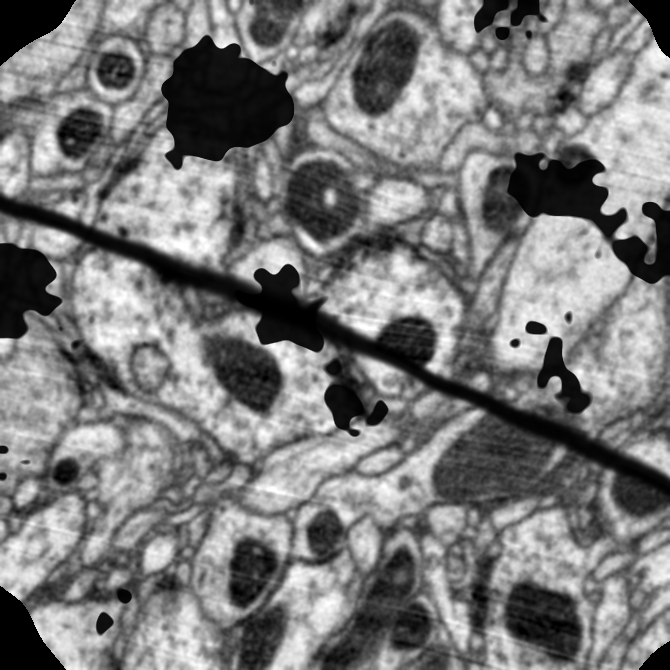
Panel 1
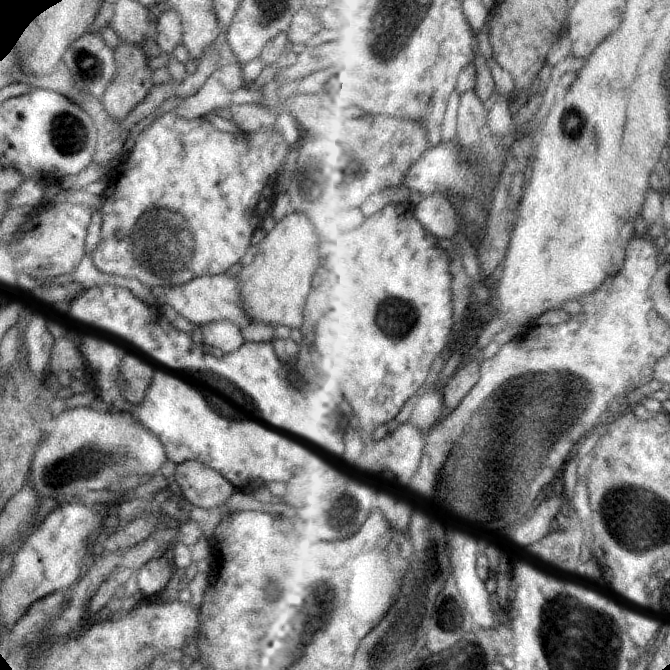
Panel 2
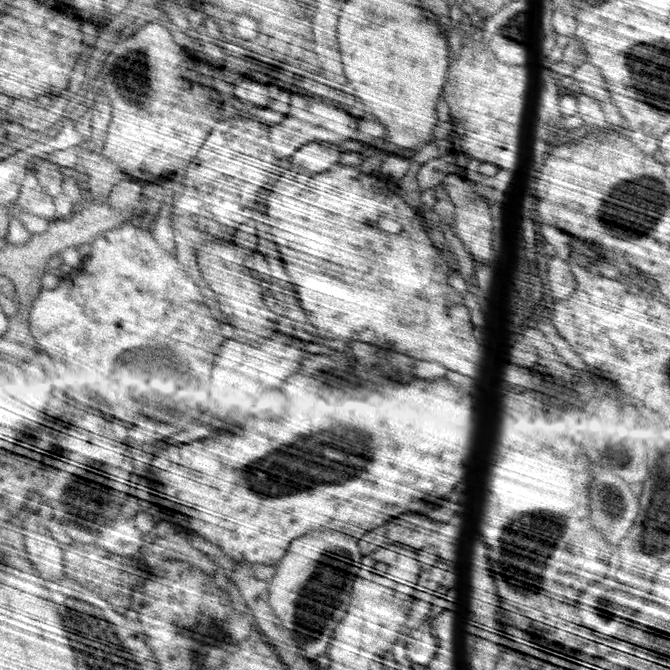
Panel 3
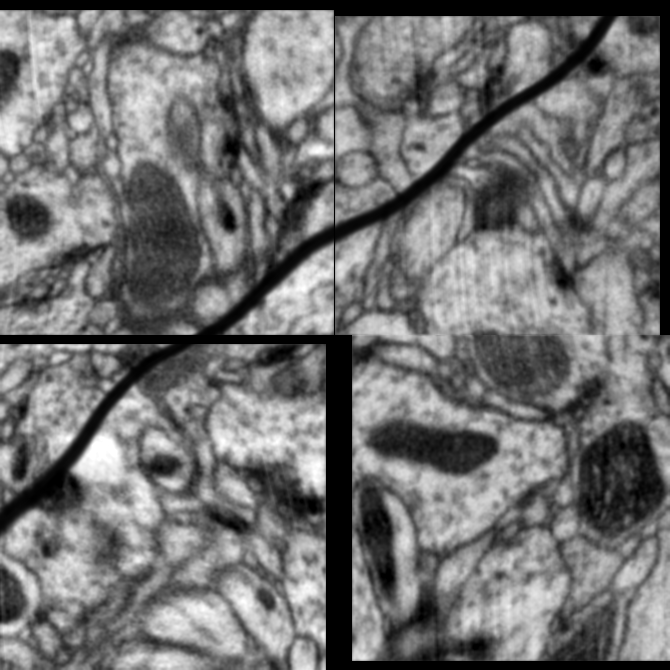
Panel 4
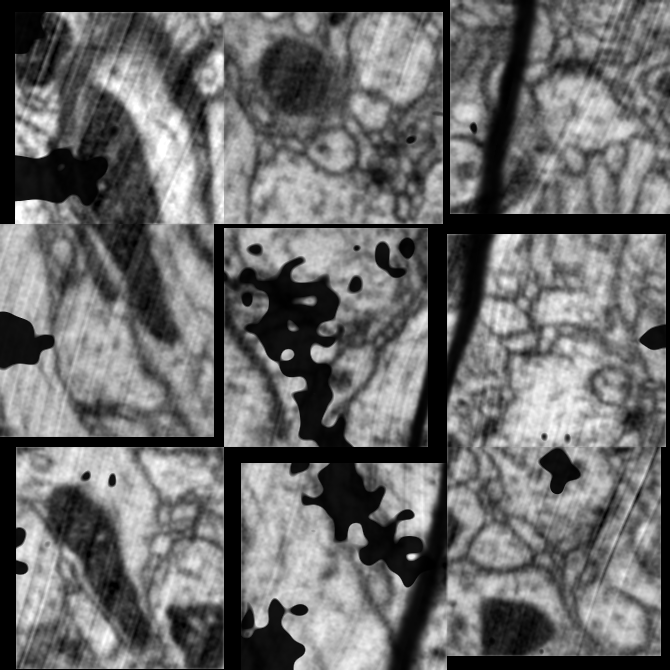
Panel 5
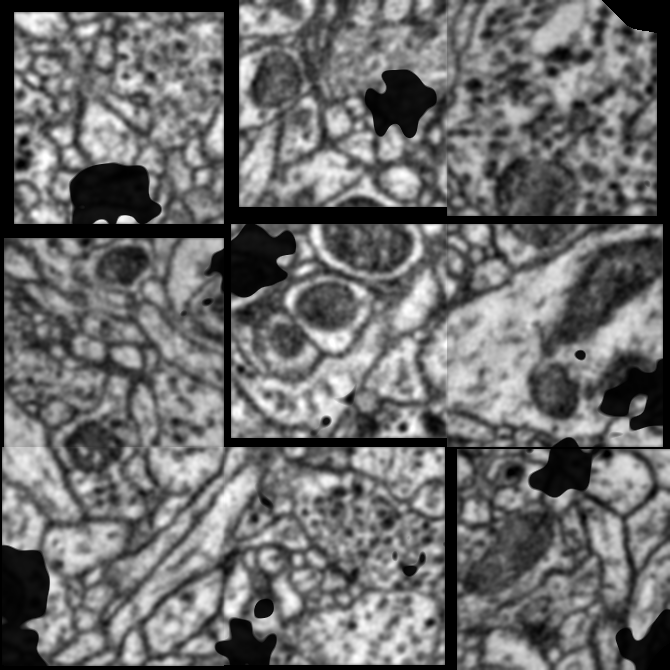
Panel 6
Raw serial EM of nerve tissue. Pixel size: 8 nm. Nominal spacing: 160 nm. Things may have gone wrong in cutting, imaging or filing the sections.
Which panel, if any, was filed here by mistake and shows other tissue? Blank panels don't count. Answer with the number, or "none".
6

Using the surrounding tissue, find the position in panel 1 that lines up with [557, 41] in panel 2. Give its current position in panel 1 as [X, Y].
[575, 89]

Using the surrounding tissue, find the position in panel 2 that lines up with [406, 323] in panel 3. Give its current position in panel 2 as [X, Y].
[359, 369]

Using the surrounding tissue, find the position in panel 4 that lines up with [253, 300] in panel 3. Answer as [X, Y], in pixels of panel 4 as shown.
[397, 285]

